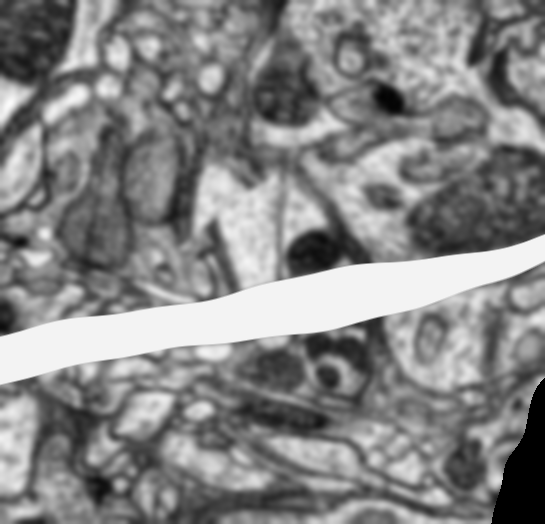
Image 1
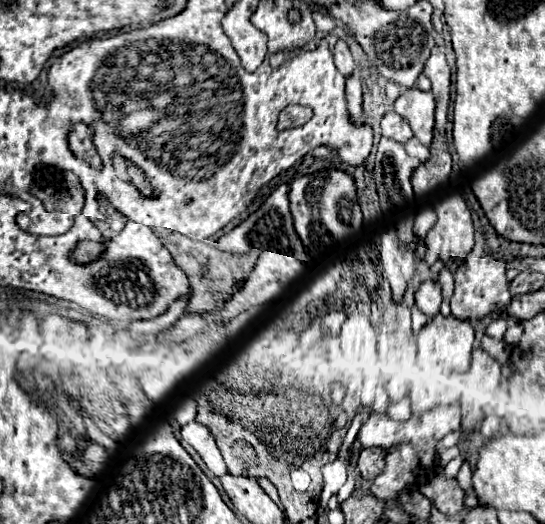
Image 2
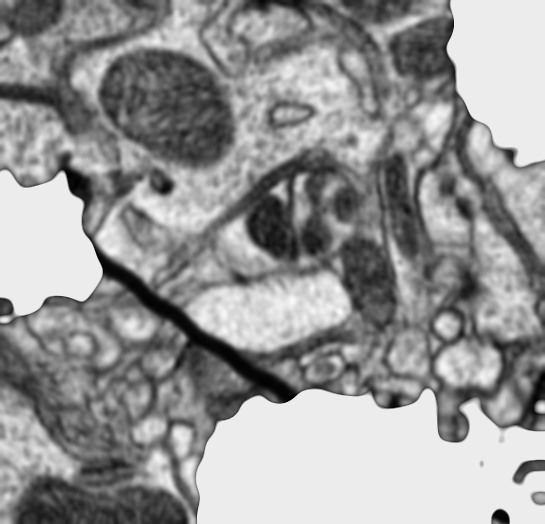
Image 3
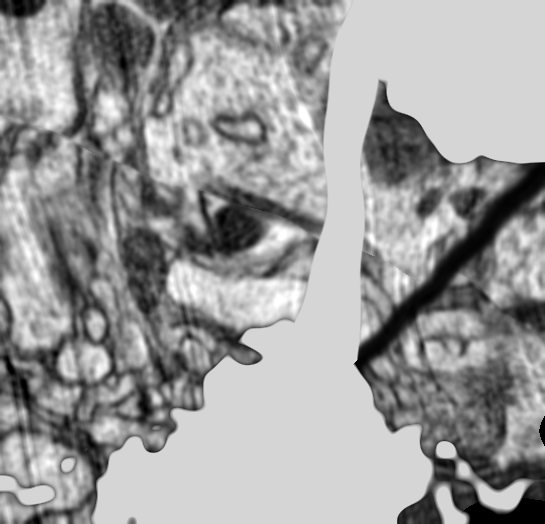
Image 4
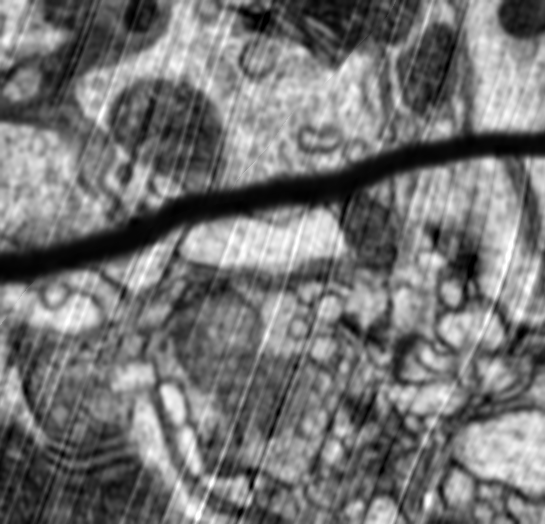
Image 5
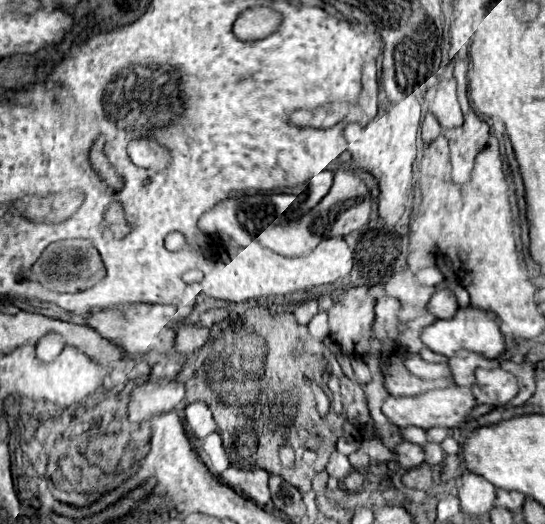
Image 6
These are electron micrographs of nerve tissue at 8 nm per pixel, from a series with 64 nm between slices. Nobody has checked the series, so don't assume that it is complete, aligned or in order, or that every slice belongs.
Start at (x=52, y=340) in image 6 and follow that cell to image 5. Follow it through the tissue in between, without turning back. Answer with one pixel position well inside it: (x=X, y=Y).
(x=54, y=296)

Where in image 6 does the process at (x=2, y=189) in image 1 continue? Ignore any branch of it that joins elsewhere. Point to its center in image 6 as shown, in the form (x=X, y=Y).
(x=254, y=482)

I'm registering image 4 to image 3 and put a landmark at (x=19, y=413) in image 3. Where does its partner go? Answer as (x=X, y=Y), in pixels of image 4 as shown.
(x=520, y=409)

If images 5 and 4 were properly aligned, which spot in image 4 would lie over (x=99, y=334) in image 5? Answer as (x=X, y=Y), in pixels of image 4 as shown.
(x=426, y=379)

